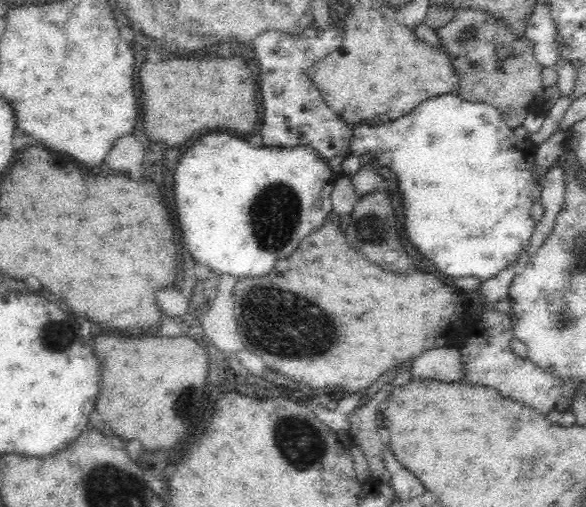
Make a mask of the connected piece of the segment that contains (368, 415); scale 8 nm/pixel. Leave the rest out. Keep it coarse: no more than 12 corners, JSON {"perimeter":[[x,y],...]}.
{"perimeter":[[409,369],[349,415],[353,444],[364,451],[372,476],[388,485],[377,410],[388,393],[411,376]]}

